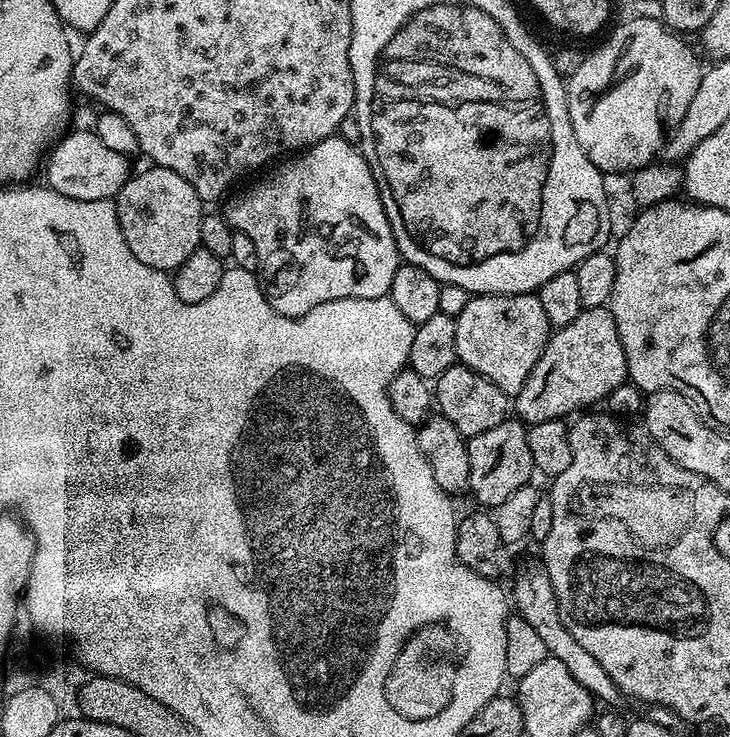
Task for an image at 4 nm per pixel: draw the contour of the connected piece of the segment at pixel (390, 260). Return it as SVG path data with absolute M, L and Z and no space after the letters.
M340 134L328 136L322 142L313 144L311 148L289 155L287 159L277 163L271 170L265 171L259 177L261 180L257 184L250 185L245 192L238 193L239 191L237 191L223 205L225 208L222 209L222 215L228 221L228 225L242 234L250 234L250 239L254 241L254 250L258 250L258 279L263 287L264 297L270 302L272 309L283 316L305 316L310 310L335 300L345 300L346 298L361 300L362 298L388 296L392 291L394 274L400 269L402 263L400 251L396 248L396 239L388 225L386 210L382 206L382 198L378 194L378 186L374 182L374 174L366 162L366 158L360 153L359 147L353 141L351 144L342 137L343 135Z

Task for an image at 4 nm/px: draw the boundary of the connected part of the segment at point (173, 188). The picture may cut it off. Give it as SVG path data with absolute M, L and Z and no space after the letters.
M147 167L141 172L133 171L120 193L114 197L118 226L122 230L122 238L126 238L126 246L130 246L138 262L146 262L146 266L154 266L154 270L171 274L178 266L182 266L182 262L186 262L186 258L190 258L190 254L194 254L196 248L200 247L200 220L205 216L206 208L198 198L194 186L190 186L186 178L174 174L174 170Z

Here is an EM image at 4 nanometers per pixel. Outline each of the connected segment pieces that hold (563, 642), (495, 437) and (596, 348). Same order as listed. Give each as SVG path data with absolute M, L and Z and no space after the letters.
M539 563L517 570L516 577L512 580L512 592L510 588L510 600L515 611L526 618L526 622L530 622L530 627L542 638L549 656L558 658L558 662L562 662L562 666L566 666L566 670L570 670L577 682L586 686L588 693L599 703L601 700L604 706L619 705L616 703L622 700L620 688L610 678L610 674L602 670L602 665L587 650L582 650L582 645L574 638L574 634L566 630L566 622L562 622L562 614L558 610L558 594L554 594L554 586L550 586L550 578Z
M519 419L503 420L490 430L482 430L482 434L467 437L468 457L470 458L470 478L467 491L477 500L484 510L494 510L514 490L533 479L534 469L530 458L530 442L528 428Z
M607 306L584 308L578 314L578 318L570 322L570 326L562 326L549 335L538 362L534 362L534 370L530 370L526 382L514 398L515 415L528 426L547 420L571 417L581 410L591 409L588 407L598 403L599 400L600 403L607 401L608 395L625 383L627 375L626 354L622 350L622 338L618 338L618 326L614 322L612 309Z

